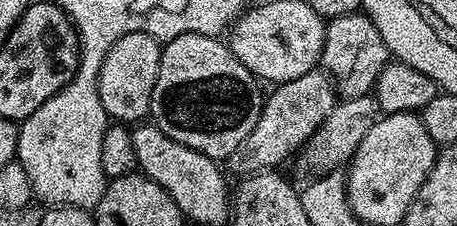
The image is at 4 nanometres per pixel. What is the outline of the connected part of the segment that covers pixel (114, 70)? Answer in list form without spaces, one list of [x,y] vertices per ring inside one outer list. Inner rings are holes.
[[[146,31],[121,35],[117,43],[109,47],[109,55],[105,55],[105,63],[101,63],[97,91],[101,107],[105,107],[112,122],[139,123],[150,114],[153,87],[157,87],[157,71],[161,67],[162,54],[161,42]]]

